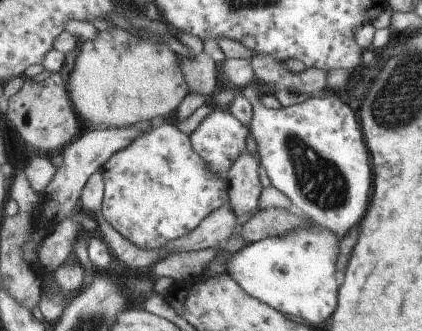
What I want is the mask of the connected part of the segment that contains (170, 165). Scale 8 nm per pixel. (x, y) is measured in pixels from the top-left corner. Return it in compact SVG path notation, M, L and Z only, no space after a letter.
M165 121L139 134L124 150L115 152L101 171L105 182L102 214L125 239L138 248L157 249L171 239L179 239L197 229L215 210L229 205L225 180L214 174L210 164L193 147L191 136L182 133L174 121Z

